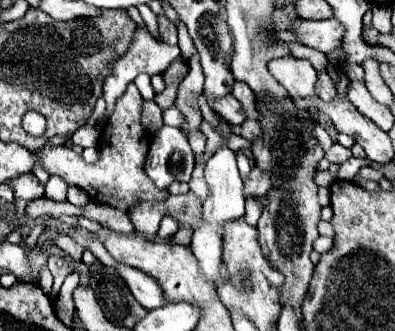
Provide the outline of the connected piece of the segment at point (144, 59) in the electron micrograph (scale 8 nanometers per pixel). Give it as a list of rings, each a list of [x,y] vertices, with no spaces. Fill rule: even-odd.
[[[139,26],[129,50],[113,64],[111,74],[105,78],[103,96],[107,100],[107,114],[113,112],[113,102],[125,92],[125,86],[133,82],[137,74],[163,74],[179,56],[181,50],[178,45],[157,42],[145,26]]]

